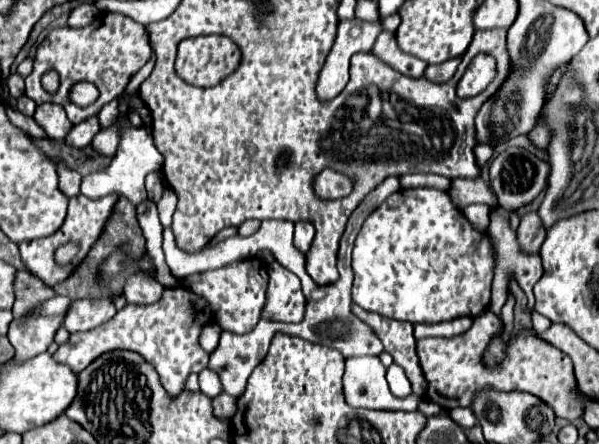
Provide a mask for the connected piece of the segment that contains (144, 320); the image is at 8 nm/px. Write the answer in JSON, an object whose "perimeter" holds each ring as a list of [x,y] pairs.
{"perimeter":[[[180,286],[180,288],[166,288],[162,298],[156,304],[150,306],[136,306],[126,304],[122,310],[116,312],[112,320],[106,324],[100,324],[88,332],[74,332],[70,334],[70,340],[52,354],[52,358],[60,364],[70,366],[74,372],[84,370],[92,360],[96,360],[100,354],[108,350],[134,350],[142,354],[160,374],[162,386],[170,396],[176,396],[184,390],[184,382],[190,372],[200,372],[208,364],[208,354],[200,348],[198,336],[204,324],[208,324],[212,318],[210,306],[204,298],[196,296],[192,290]]]}

